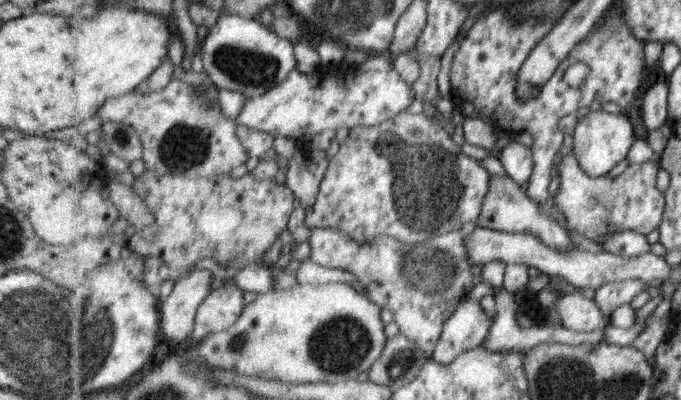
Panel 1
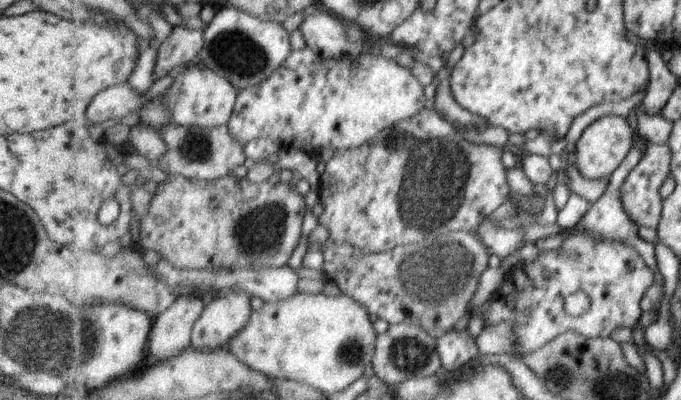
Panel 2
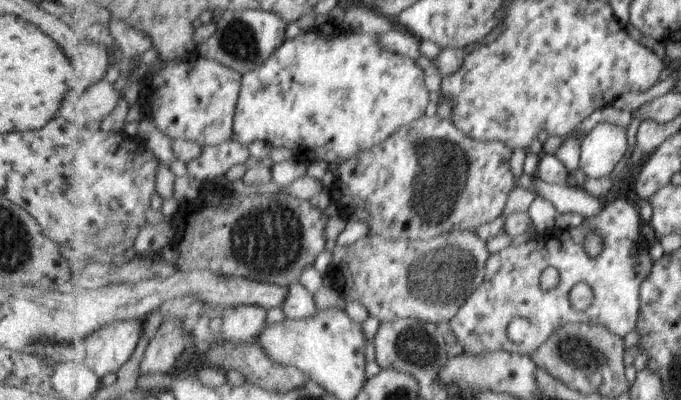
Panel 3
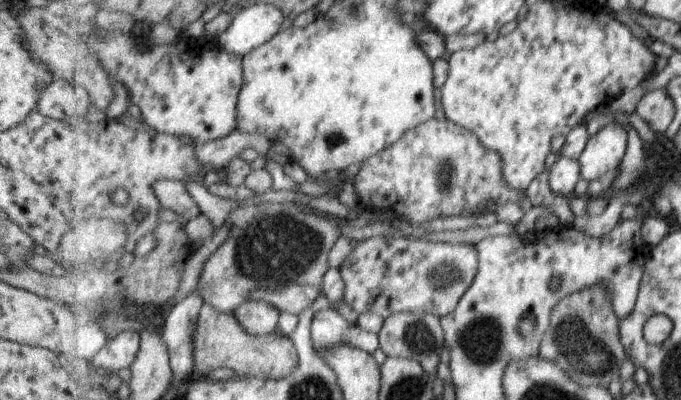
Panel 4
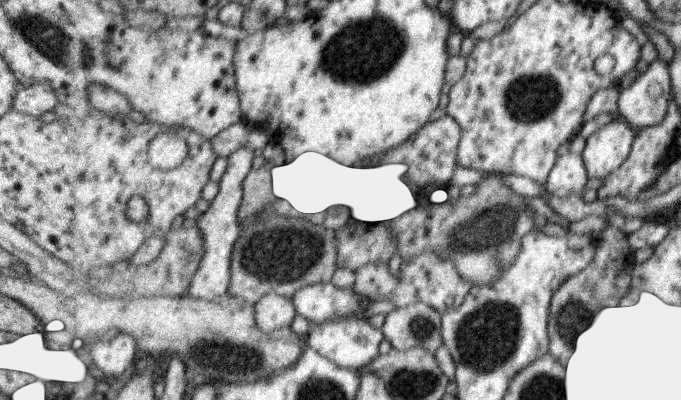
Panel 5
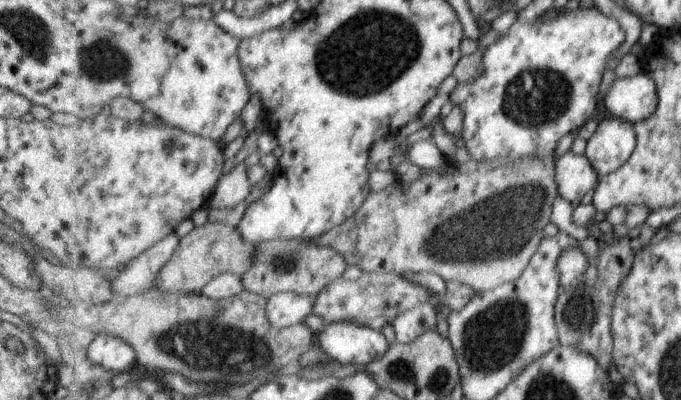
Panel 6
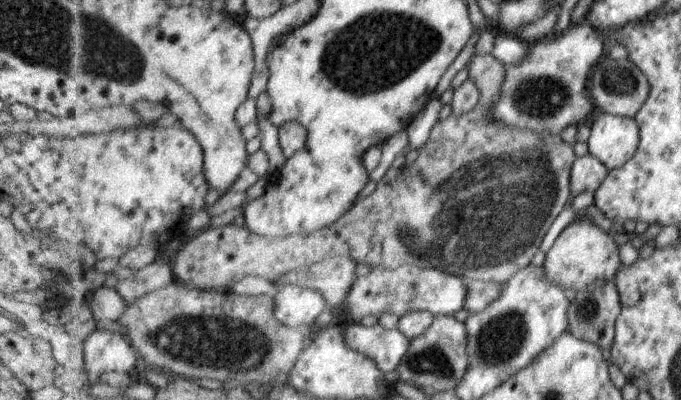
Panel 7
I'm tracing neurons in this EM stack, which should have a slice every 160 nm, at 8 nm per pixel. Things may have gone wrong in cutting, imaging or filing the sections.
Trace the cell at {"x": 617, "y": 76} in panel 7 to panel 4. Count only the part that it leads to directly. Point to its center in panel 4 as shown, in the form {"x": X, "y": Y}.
{"x": 658, "y": 108}

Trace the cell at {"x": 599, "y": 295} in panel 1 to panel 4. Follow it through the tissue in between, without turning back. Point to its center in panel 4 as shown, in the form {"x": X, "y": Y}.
{"x": 516, "y": 272}

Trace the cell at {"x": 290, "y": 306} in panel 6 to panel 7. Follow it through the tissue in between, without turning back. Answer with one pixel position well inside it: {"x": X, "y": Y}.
{"x": 297, "y": 306}

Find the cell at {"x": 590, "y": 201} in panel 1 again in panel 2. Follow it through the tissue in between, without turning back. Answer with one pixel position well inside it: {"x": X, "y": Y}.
{"x": 642, "y": 195}

